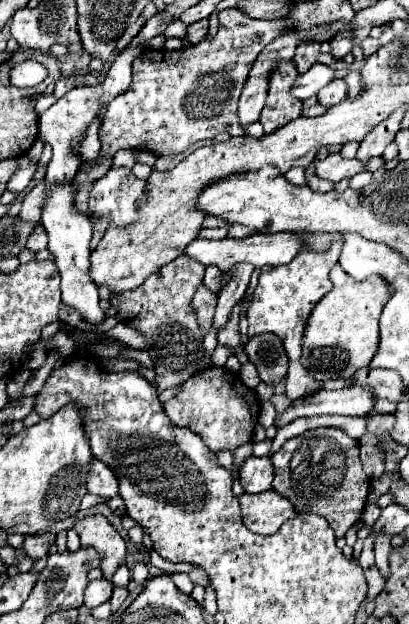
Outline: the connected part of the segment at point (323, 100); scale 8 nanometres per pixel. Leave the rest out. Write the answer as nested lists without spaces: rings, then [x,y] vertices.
[[[333,80],[325,88],[321,88],[321,92],[317,94],[317,102],[321,106],[329,108],[329,106],[345,100],[345,96],[347,96],[347,84],[343,80]]]

